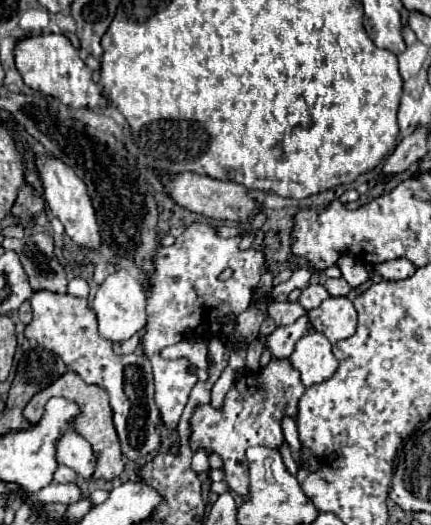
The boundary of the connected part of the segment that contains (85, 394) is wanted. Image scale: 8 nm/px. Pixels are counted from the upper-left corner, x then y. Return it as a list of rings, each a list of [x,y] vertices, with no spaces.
[[[65,373],[63,377],[59,377],[51,387],[43,389],[41,393],[37,393],[29,405],[25,407],[23,415],[25,419],[29,419],[31,423],[39,423],[39,419],[43,419],[43,411],[45,411],[45,403],[47,399],[51,397],[65,397],[65,399],[71,399],[79,405],[81,413],[71,421],[71,427],[91,443],[91,449],[95,451],[95,459],[97,459],[97,465],[95,465],[95,473],[93,473],[93,479],[99,481],[99,479],[113,479],[117,477],[121,471],[123,471],[123,453],[121,453],[121,447],[119,447],[119,439],[117,439],[117,431],[113,427],[113,419],[111,419],[111,407],[109,407],[109,397],[107,393],[101,389],[101,387],[95,387],[95,385],[87,385],[77,373]]]

